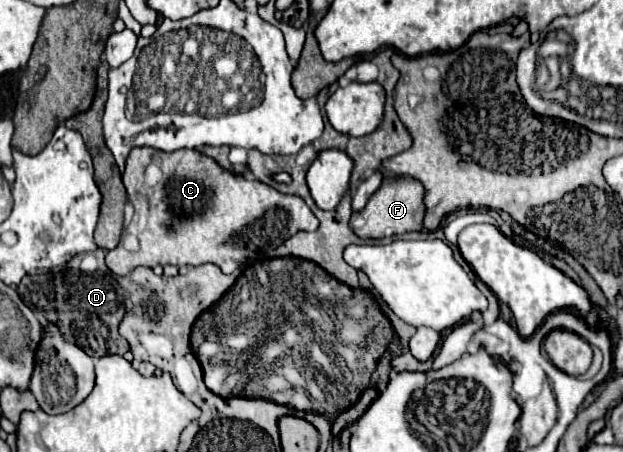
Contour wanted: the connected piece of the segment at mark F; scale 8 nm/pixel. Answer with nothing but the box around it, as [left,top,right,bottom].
[349,178,425,240]

